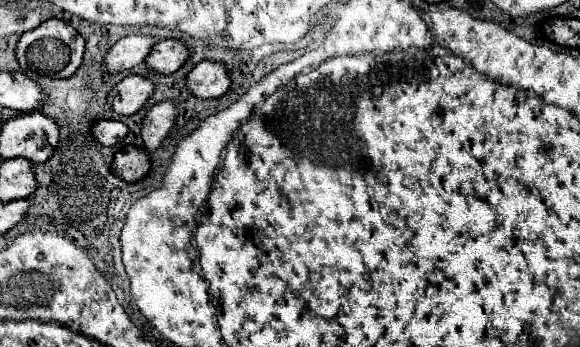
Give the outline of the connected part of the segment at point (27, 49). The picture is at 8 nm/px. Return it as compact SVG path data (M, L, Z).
M52 18L20 36L16 46L16 58L22 70L32 70L52 78L70 78L82 64L84 46L86 46L86 40L76 32L76 28L72 28L68 22L60 18Z

